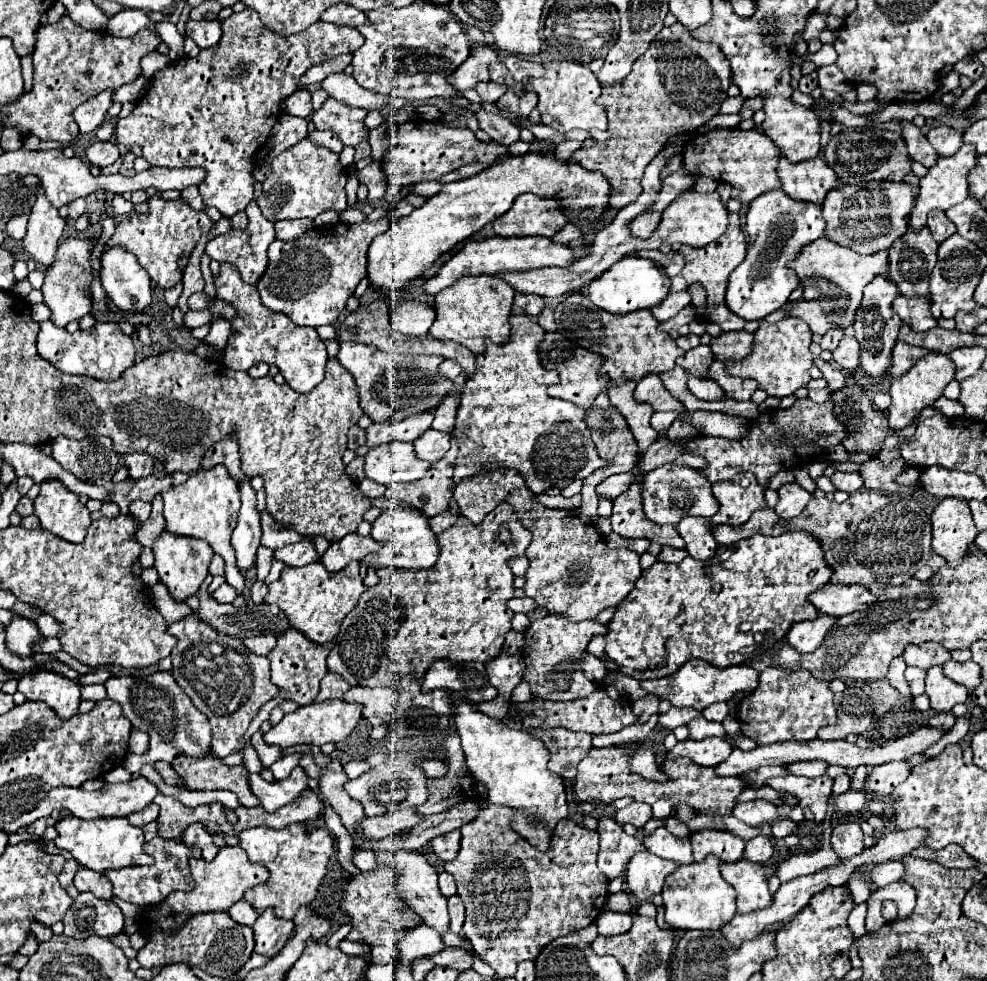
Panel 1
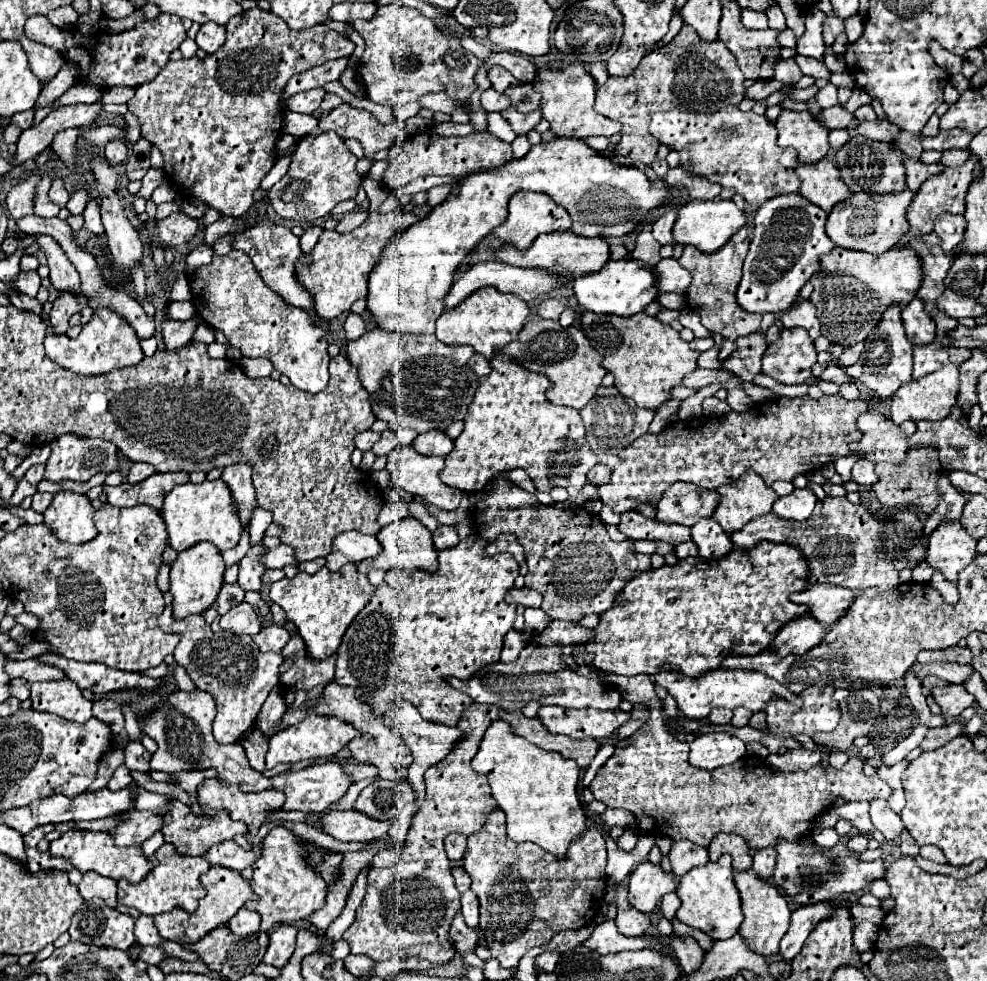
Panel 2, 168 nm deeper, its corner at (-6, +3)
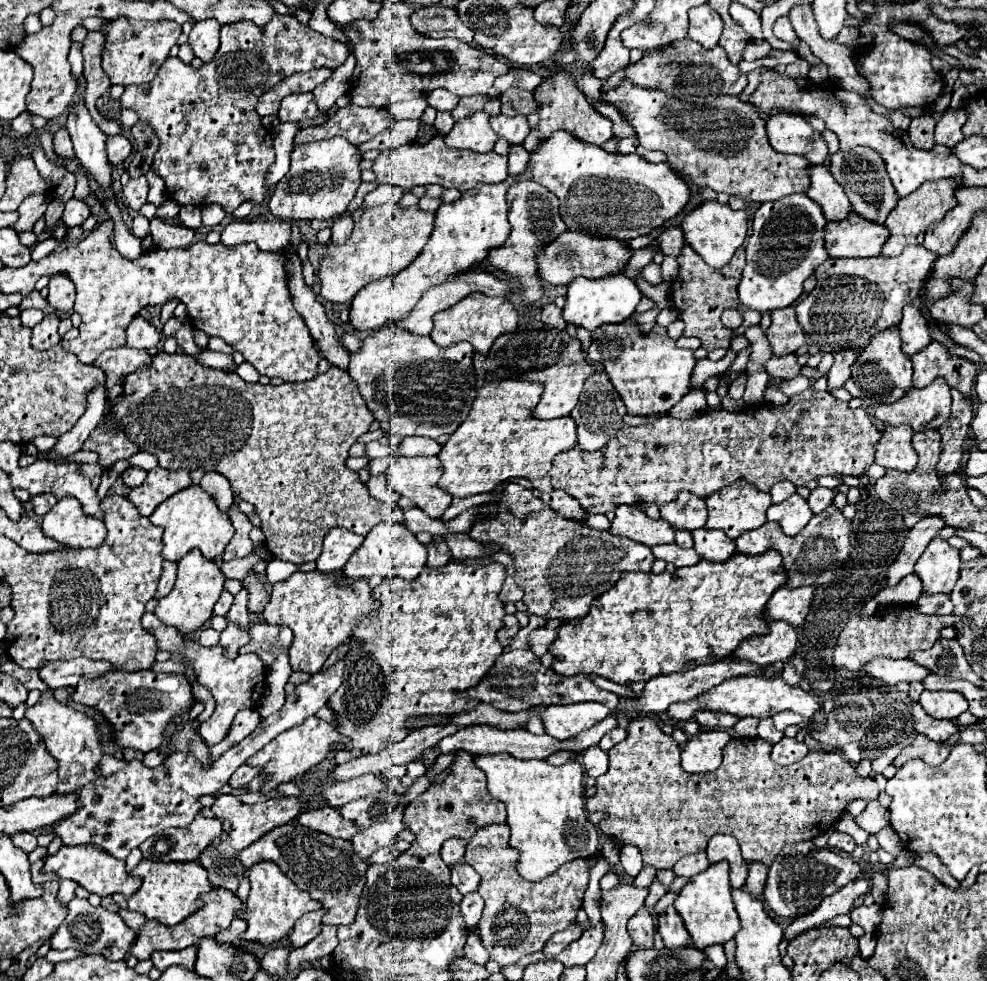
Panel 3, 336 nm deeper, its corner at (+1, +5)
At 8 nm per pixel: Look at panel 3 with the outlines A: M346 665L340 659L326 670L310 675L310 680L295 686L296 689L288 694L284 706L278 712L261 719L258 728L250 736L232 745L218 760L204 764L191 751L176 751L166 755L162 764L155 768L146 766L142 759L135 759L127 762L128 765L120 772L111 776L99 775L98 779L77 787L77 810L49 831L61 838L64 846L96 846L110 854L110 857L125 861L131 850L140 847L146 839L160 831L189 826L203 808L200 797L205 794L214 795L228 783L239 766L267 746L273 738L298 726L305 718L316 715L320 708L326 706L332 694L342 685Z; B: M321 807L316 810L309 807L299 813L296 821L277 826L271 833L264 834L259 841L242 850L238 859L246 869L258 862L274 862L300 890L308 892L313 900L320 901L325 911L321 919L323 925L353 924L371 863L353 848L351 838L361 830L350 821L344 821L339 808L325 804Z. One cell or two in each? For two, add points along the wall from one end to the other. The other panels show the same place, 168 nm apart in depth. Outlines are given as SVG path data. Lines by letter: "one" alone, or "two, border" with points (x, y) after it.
A: one
B: two, border (295, 821), (306, 827), (322, 831), (332, 837), (342, 837), (350, 840)

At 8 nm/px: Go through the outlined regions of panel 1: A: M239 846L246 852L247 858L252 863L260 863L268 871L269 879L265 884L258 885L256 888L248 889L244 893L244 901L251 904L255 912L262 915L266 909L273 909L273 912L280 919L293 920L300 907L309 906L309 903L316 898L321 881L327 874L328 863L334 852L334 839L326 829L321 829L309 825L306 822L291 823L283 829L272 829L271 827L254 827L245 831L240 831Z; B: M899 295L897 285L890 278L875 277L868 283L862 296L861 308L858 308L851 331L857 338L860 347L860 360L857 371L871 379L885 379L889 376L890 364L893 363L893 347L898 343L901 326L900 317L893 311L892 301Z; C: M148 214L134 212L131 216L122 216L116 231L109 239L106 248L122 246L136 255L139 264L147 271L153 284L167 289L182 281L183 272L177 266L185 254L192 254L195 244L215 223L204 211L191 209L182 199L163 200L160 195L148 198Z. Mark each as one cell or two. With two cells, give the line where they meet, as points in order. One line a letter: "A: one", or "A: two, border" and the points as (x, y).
A: one
B: one
C: one

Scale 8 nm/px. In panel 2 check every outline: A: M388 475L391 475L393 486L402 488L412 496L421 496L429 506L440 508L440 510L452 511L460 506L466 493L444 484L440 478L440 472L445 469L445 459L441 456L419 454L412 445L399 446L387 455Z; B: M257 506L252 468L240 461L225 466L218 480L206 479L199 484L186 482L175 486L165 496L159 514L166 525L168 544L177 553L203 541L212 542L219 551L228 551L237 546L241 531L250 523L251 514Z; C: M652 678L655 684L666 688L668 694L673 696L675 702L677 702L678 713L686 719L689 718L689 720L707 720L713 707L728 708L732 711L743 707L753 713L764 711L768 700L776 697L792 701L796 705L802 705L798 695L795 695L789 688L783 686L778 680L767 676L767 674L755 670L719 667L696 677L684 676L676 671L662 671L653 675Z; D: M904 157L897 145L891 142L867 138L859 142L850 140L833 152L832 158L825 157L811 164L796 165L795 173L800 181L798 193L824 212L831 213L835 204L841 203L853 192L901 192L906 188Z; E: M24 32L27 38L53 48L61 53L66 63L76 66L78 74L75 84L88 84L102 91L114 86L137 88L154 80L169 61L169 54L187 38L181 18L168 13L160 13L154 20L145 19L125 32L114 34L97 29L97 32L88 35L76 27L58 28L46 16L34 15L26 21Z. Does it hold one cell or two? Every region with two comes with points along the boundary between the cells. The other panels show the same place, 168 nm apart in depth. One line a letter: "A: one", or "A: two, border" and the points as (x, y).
A: one
B: two, border (220, 478), (230, 491), (232, 499), (238, 508), (239, 519), (244, 526)
C: one
D: two, border (832, 157), (838, 167), (842, 180), (850, 192)
E: one

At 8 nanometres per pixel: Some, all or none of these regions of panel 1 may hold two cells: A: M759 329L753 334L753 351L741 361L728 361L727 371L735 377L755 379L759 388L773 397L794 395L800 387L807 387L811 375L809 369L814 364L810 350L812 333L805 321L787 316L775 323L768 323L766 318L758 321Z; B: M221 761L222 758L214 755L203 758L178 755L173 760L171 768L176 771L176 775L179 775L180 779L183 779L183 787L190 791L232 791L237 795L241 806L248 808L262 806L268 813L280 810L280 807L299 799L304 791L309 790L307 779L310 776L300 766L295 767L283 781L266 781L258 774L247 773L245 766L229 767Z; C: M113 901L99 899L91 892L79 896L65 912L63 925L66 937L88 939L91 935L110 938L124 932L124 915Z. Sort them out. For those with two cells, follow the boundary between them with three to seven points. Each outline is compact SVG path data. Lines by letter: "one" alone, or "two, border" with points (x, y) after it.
A: one
B: two, border (247, 773), (248, 786), (258, 798), (260, 805)
C: one

